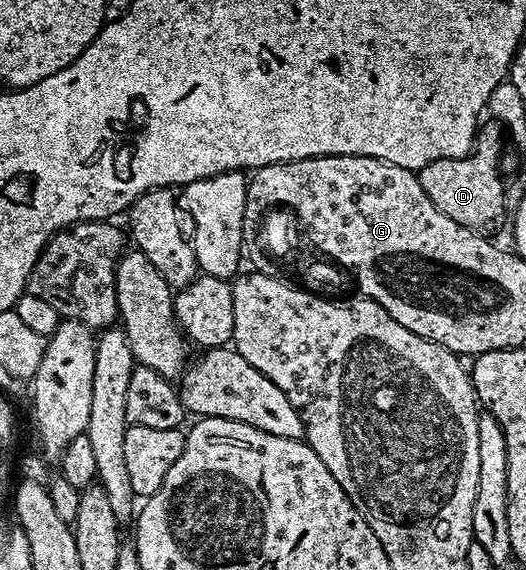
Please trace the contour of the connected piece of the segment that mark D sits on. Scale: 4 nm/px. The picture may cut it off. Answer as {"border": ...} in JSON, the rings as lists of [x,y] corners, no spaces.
{"border":[[[488,117],[481,122],[477,133],[476,141],[471,151],[461,159],[439,159],[430,161],[419,171],[418,178],[426,197],[450,221],[458,221],[471,231],[481,233],[492,233],[500,227],[500,222],[506,219],[504,207],[504,184],[505,180],[500,179],[500,154],[504,151],[506,143],[506,131],[500,120]]]}

